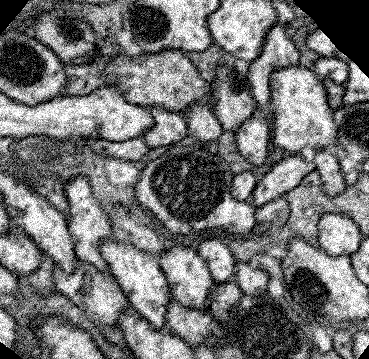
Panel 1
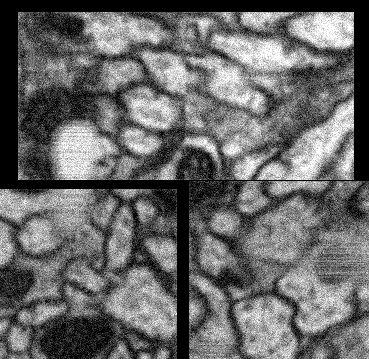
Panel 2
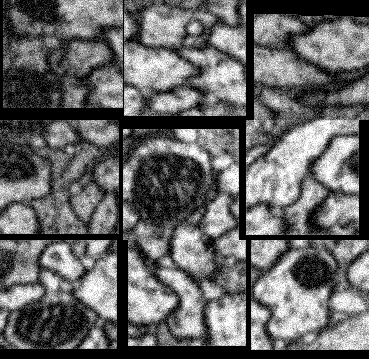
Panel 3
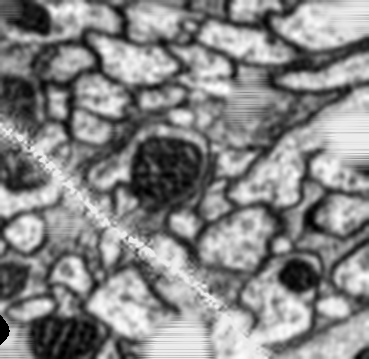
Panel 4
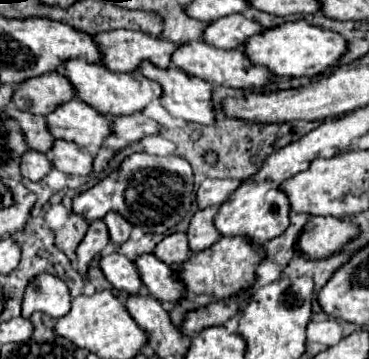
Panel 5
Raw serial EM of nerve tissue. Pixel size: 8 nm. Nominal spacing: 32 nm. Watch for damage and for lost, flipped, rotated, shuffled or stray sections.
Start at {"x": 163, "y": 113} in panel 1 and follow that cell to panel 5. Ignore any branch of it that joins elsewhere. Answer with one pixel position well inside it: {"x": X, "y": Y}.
{"x": 201, "y": 235}

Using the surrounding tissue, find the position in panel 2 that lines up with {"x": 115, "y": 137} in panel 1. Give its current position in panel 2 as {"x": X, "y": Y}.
{"x": 266, "y": 168}

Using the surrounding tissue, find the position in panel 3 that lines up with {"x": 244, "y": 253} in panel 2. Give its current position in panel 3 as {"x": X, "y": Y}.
{"x": 221, "y": 251}

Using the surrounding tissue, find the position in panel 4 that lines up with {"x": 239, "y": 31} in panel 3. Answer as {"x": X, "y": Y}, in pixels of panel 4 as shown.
{"x": 231, "y": 30}

